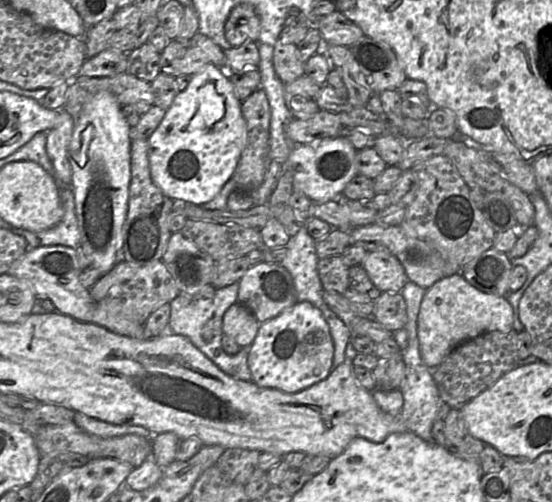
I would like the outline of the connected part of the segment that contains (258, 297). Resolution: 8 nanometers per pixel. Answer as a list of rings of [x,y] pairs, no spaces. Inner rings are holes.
[[[260,262],[249,267],[238,282],[236,303],[249,310],[259,324],[296,302],[292,278],[280,264]]]

